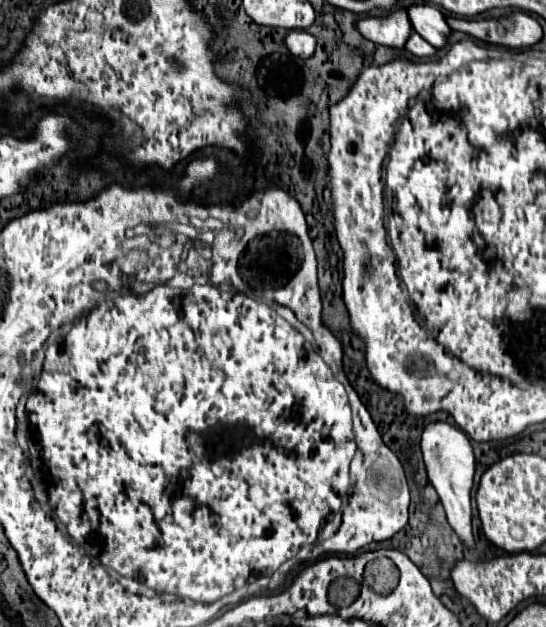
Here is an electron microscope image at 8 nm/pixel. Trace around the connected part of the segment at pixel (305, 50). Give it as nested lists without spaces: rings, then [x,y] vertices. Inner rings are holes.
[[[290,31],[286,37],[286,45],[290,53],[300,59],[308,59],[316,51],[316,39],[308,31]]]

